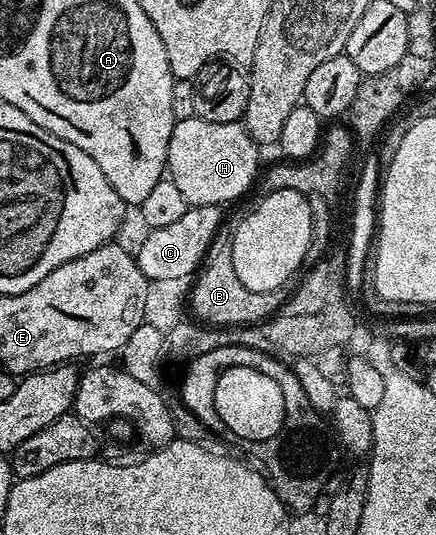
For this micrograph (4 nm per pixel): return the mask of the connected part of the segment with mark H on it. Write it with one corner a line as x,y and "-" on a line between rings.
194,117
172,127
166,174
178,184
178,192
182,192
189,206
223,207
224,202
232,202
253,189
261,169
259,153
256,141
240,122
214,124

